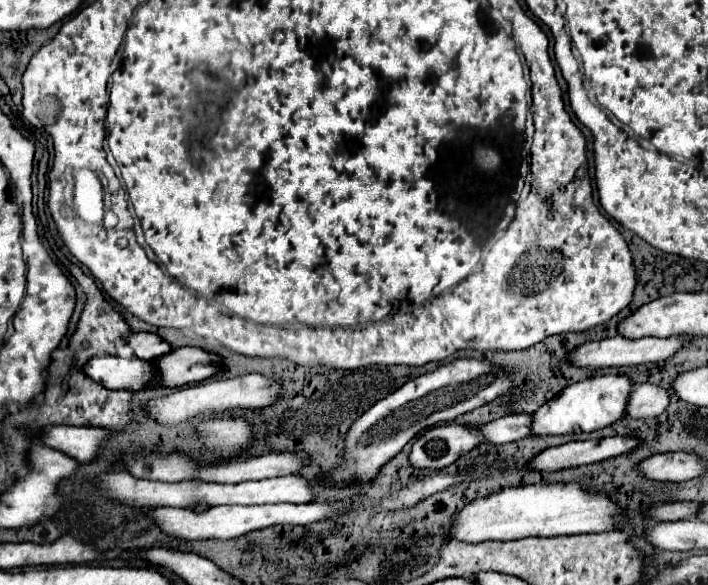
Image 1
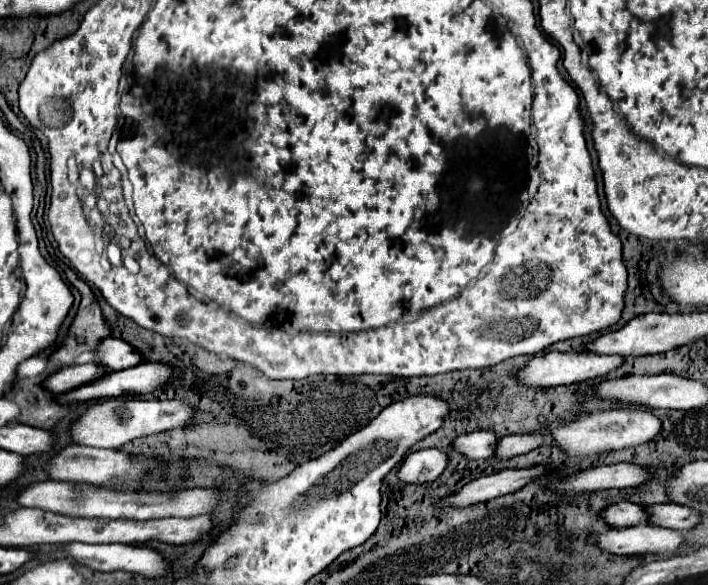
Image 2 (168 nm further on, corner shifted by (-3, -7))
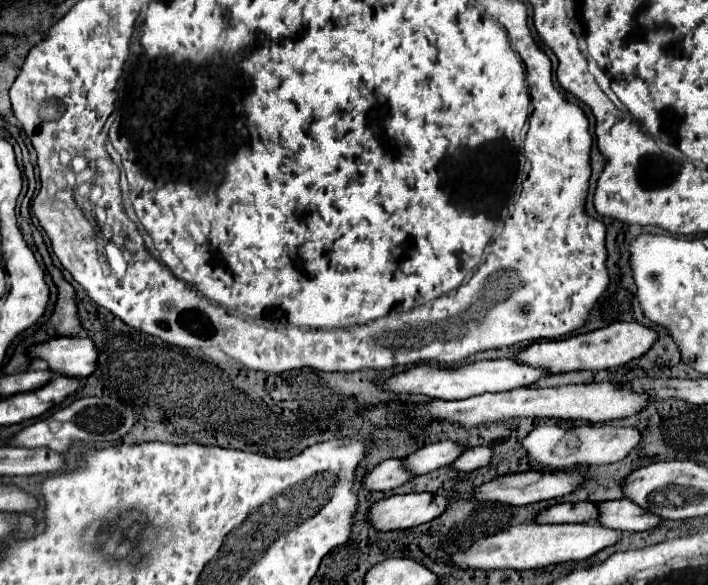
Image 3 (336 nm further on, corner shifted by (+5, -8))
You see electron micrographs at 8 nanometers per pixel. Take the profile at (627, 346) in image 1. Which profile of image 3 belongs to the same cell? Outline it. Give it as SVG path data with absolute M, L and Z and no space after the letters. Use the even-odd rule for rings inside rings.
M481 360L481 362L473 362L467 366L455 368L455 370L431 368L423 364L423 366L415 366L407 372L387 378L385 388L395 394L409 392L409 394L425 394L429 398L439 398L439 400L463 400L463 398L471 398L471 396L479 396L487 392L507 392L515 388L525 388L549 374L551 372L547 372L545 368L533 368L517 360Z

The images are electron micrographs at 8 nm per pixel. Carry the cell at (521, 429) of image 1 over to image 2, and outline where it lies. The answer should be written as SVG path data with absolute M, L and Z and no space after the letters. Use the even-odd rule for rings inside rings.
M473 431L453 439L453 449L465 459L489 459L493 457L493 447L497 445L497 435L491 431Z

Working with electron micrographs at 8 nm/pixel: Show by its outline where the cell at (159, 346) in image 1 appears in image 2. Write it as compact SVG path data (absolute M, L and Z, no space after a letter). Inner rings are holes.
M115 337L101 339L101 343L95 349L95 355L97 355L97 365L101 365L103 369L107 369L107 361L109 361L107 371L129 369L143 361L143 357L137 355L133 347L129 347L129 343L125 343L123 339L115 339Z

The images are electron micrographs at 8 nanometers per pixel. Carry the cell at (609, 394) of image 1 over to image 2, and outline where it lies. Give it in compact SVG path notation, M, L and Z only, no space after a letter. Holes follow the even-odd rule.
M549 429L543 433L533 433L533 435L507 435L497 441L495 447L495 457L499 459L511 459L523 453L529 453L531 449L539 445L551 445L553 439L549 439Z

